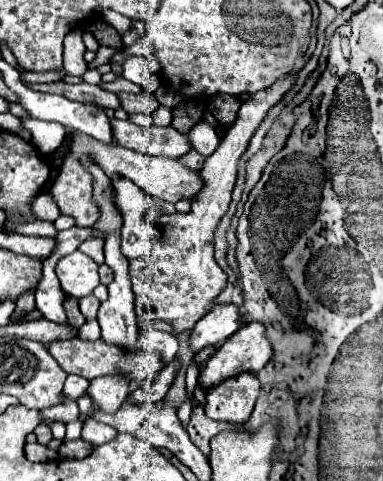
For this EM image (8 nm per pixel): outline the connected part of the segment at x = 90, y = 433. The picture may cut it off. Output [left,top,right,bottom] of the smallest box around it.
[81,419,117,447]

